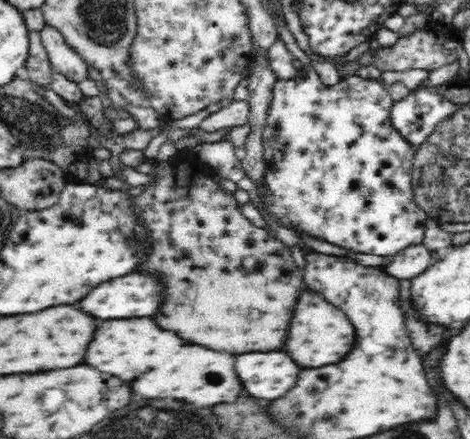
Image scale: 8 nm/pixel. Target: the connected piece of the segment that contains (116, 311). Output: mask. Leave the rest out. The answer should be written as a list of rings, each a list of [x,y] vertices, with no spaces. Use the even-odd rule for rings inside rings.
[[[129,274],[93,288],[87,298],[79,302],[79,308],[87,314],[103,320],[111,318],[133,318],[133,316],[153,316],[157,312],[157,304],[161,304],[161,284],[153,280],[153,276],[145,274]]]

